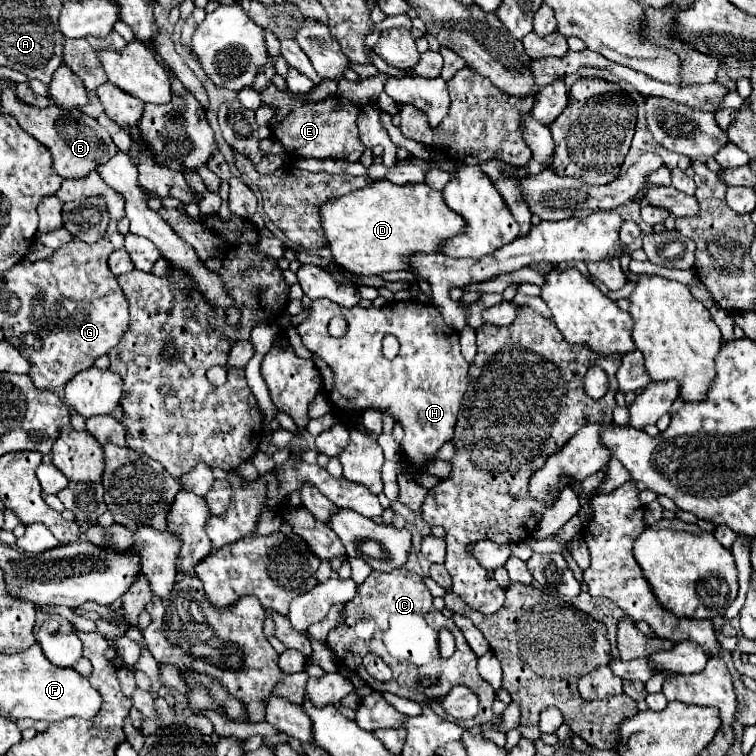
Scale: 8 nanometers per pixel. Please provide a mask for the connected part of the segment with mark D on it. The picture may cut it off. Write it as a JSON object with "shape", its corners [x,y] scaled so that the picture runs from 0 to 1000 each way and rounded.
{"shape":[[[515,237],[435,263],[422,276],[433,327],[446,351],[472,364],[504,364],[509,358],[536,358],[536,340],[544,335],[581,335],[589,316],[612,306],[615,292],[597,279],[583,253],[552,245],[522,245]]]}

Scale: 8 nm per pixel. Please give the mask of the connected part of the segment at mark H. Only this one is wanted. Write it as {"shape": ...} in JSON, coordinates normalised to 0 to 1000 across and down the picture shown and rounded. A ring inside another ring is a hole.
{"shape":[[[417,396],[409,403],[409,419],[393,430],[393,440],[401,456],[411,467],[422,470],[440,491],[443,507],[435,520],[435,533],[440,536],[440,549],[448,554],[448,560],[462,560],[472,554],[488,538],[520,549],[520,554],[536,570],[533,604],[549,610],[549,615],[557,615],[557,620],[565,618],[570,607],[575,607],[578,597],[589,583],[597,583],[610,528],[618,517],[620,483],[607,464],[607,440],[599,433],[594,433],[591,440],[591,427],[586,425],[575,403],[554,401],[544,396],[544,398],[515,401],[507,409],[496,409],[496,406],[483,409],[475,403],[467,409],[456,409],[435,396]],[[443,417],[454,417],[459,422],[459,440],[454,446],[438,446],[433,438],[433,430]],[[509,443],[522,443],[530,454],[530,464],[520,478],[509,475],[504,467],[504,451]]]}

